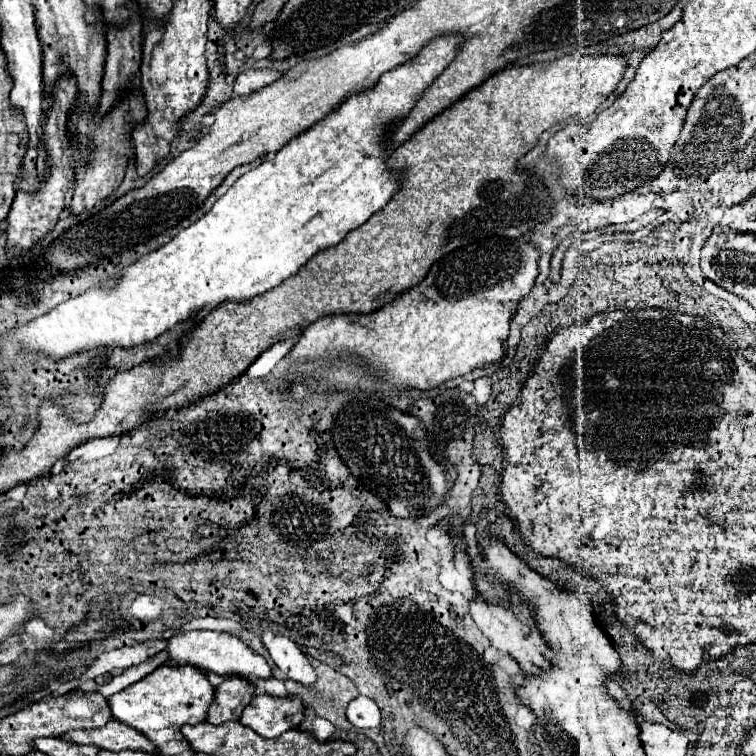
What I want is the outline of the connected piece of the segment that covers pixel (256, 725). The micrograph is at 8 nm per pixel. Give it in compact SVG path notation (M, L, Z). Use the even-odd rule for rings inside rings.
M269 694L253 696L245 706L239 722L255 730L263 738L277 738L283 732L297 728L303 720L303 704L299 696L275 698Z

